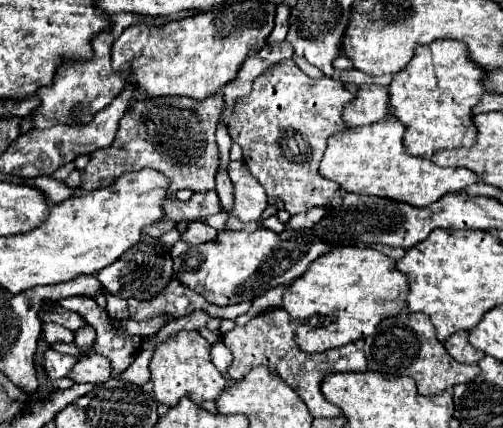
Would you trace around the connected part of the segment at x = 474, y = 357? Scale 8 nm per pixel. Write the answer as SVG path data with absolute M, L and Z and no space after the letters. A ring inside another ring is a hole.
M457 331L457 333L453 333L443 345L445 345L447 353L449 353L455 361L459 361L459 363L479 363L481 357L483 357L481 351L477 351L473 345L469 345L469 341L467 341L467 331Z

